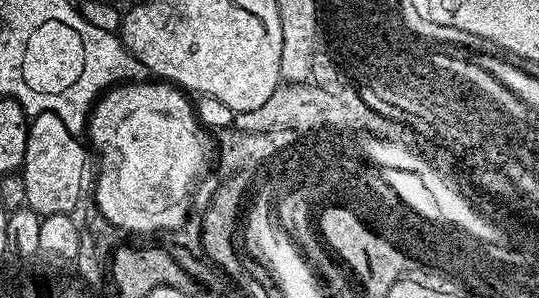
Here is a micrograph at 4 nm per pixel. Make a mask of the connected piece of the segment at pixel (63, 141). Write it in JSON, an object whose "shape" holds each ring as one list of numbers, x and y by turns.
{"shape":[[41,112,30,119,25,162,21,165,19,174,27,186,26,205,38,216,44,218,76,213,77,203,81,200,81,189,87,184,83,180,87,164,85,148,81,142,53,112]]}

